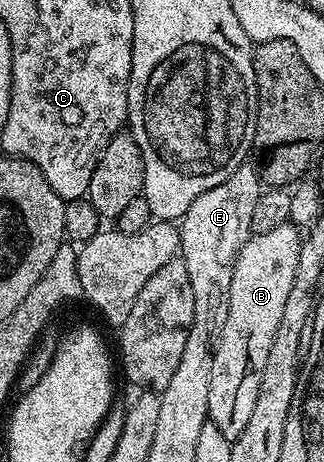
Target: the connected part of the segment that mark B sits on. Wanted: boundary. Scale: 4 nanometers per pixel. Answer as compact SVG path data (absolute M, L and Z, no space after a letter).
M289 222L270 230L267 234L254 234L242 246L238 262L234 262L234 279L230 281L230 310L226 326L218 338L214 354L214 370L210 370L210 402L208 418L222 435L236 441L246 430L254 402L258 398L258 386L262 386L262 373L274 334L282 322L282 310L290 286L294 286L294 273L298 270L298 250L302 239L301 229Z

